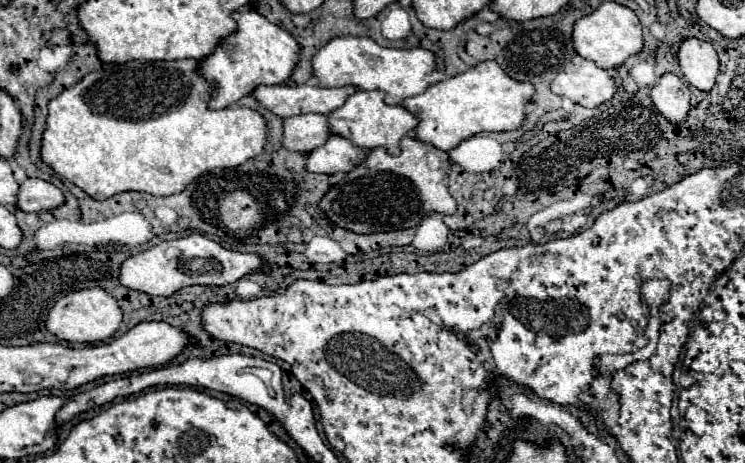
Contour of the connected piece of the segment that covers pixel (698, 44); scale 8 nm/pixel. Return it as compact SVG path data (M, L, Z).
M686 38L678 48L680 70L690 86L698 90L712 90L718 76L718 54L710 42L698 38Z

